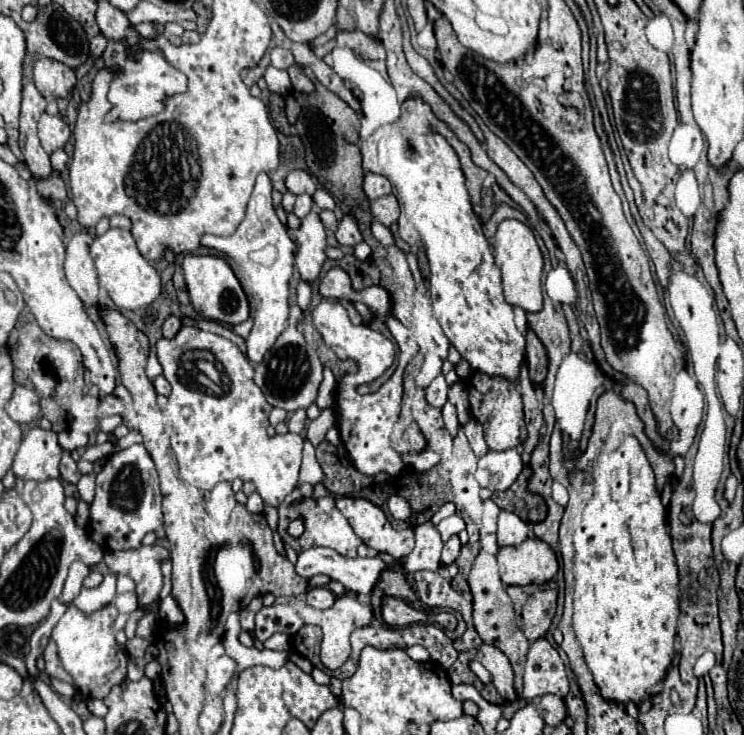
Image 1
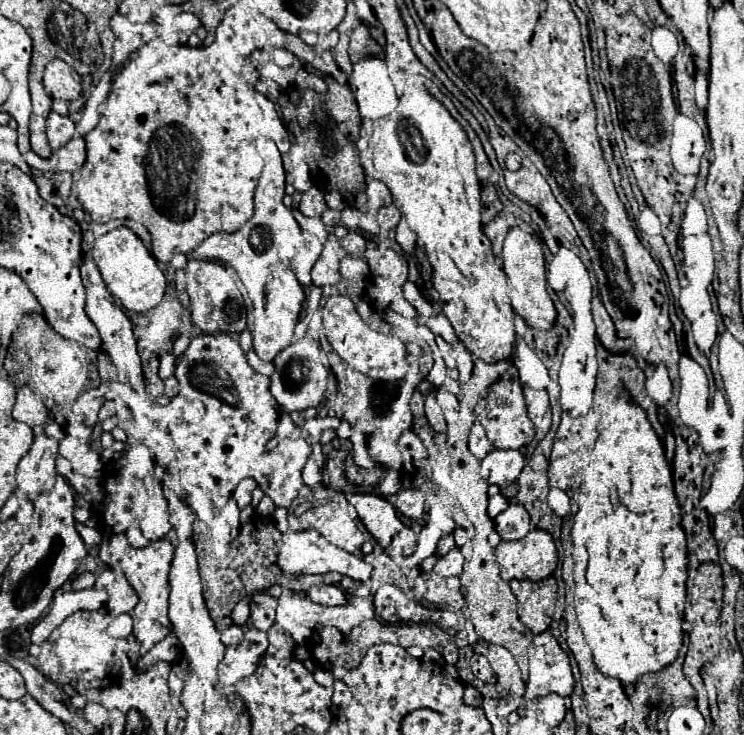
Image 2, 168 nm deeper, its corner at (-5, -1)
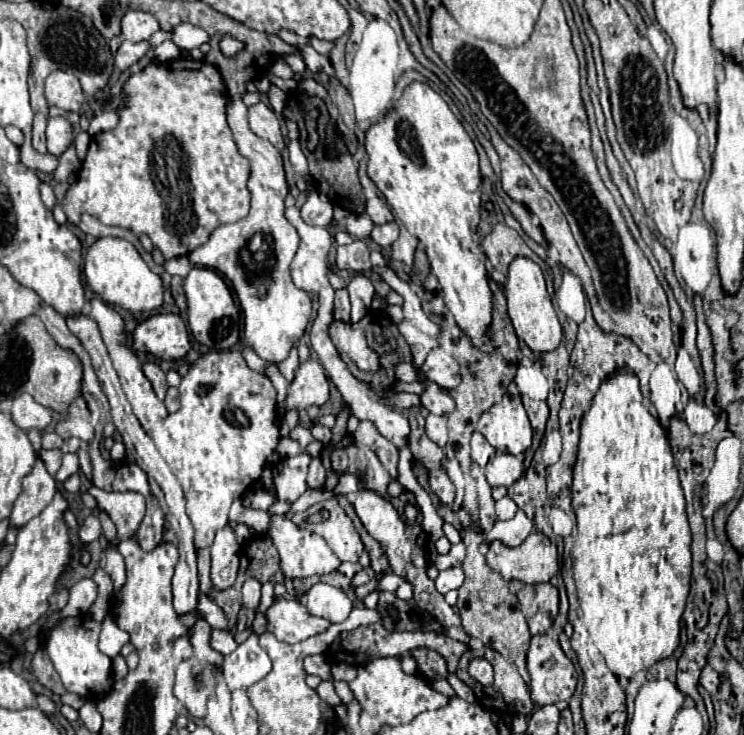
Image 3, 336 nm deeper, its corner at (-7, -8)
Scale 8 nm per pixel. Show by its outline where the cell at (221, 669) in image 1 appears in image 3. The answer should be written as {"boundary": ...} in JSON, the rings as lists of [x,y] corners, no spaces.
{"boundary":[[[248,636],[222,664],[224,680],[230,690],[246,690],[266,678],[270,670],[272,662],[266,650],[258,644],[258,636]]]}

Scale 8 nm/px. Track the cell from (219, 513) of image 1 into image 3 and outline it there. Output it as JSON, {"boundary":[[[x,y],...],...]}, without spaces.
{"boundary":[[[226,524],[222,530],[216,532],[210,552],[212,552],[212,582],[214,582],[214,586],[218,590],[230,588],[236,580],[238,562],[240,562],[240,544],[238,544],[236,534],[230,528],[230,524]]]}

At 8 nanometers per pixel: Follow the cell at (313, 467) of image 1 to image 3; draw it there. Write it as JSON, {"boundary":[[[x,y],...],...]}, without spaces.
{"boundary":[[[312,458],[310,462],[310,472],[308,472],[308,486],[322,490],[324,488],[324,478],[326,478],[326,470],[322,466],[320,458]]]}

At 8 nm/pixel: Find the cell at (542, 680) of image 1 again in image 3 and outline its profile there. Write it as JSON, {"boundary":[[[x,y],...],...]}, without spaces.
{"boundary":[[[542,634],[542,636],[532,636],[530,650],[528,650],[528,672],[530,672],[530,692],[532,700],[538,706],[546,704],[556,704],[560,700],[570,700],[578,682],[578,674],[570,658],[562,652],[558,640],[552,634]]]}

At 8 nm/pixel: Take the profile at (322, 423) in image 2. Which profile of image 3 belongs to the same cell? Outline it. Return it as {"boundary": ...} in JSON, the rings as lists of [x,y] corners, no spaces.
{"boundary":[[[296,426],[288,435],[290,438],[294,438],[294,440],[300,442],[300,446],[302,449],[306,448],[310,442],[314,442],[314,436],[312,436],[312,432],[308,430],[308,428],[304,428],[304,426]]]}

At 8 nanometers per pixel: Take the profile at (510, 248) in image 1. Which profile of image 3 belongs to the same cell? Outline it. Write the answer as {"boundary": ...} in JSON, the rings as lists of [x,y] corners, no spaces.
{"boundary":[[[516,256],[508,268],[508,280],[504,284],[504,292],[508,300],[508,316],[514,324],[518,338],[524,340],[526,346],[534,352],[550,352],[558,348],[558,344],[562,342],[562,326],[556,318],[540,266],[530,258]]]}

